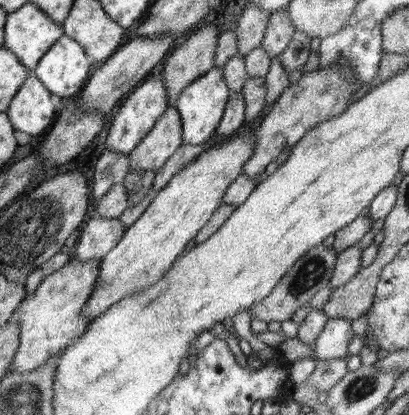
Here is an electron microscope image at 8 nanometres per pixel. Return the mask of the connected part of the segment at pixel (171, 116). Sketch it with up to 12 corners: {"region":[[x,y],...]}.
{"region":[[168,110],[129,156],[129,170],[157,172],[182,146]]}

